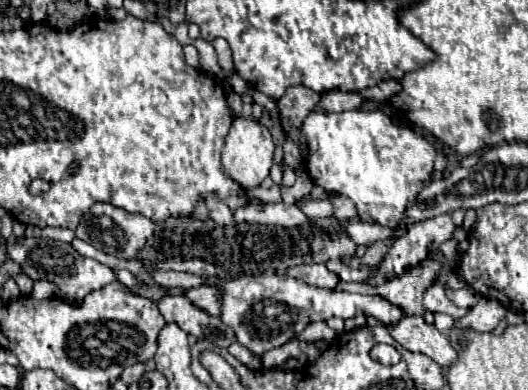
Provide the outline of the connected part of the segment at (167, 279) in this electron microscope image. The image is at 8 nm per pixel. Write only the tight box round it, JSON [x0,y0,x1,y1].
[152,270,206,290]

